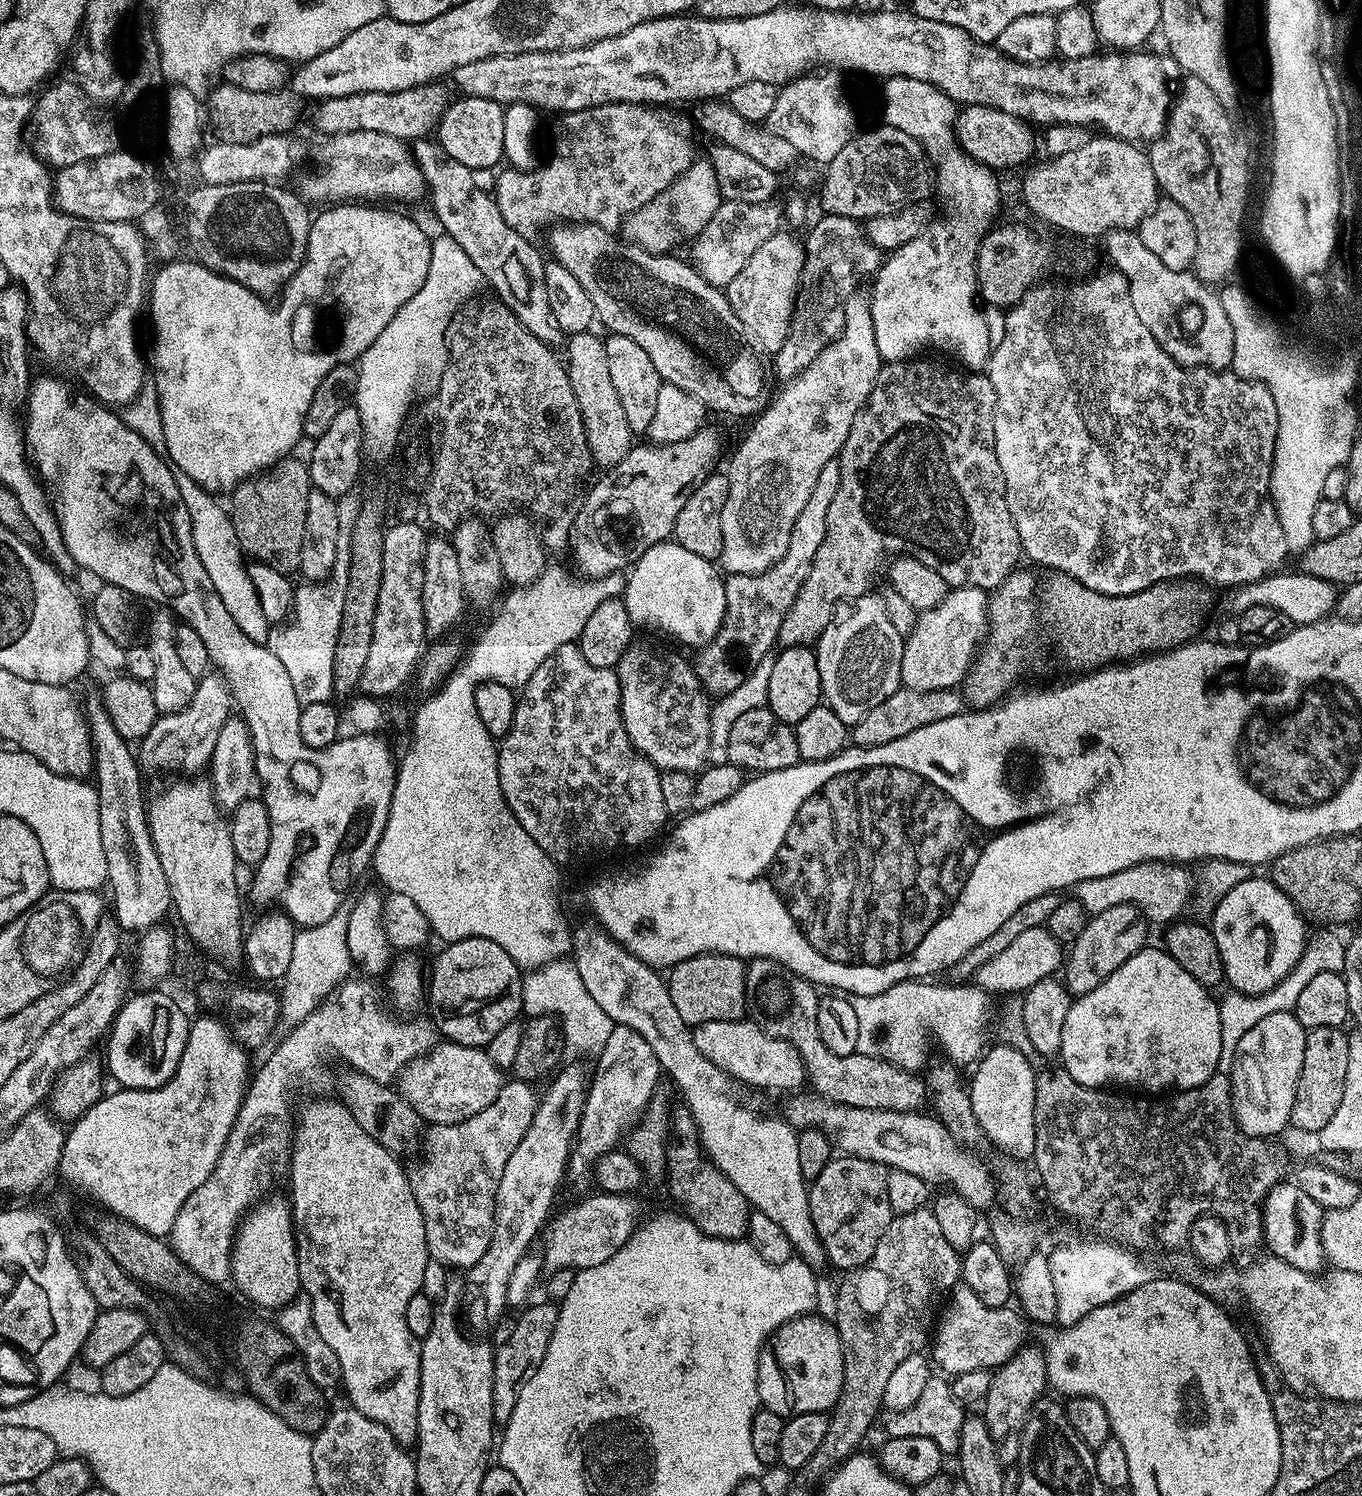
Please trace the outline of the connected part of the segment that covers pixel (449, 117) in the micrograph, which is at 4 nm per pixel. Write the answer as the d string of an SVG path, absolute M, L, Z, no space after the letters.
M461 95L460 100L453 99L448 109L442 114L439 124L436 125L435 139L454 158L454 162L462 162L462 166L470 169L488 167L495 169L497 163L504 160L504 110L505 105L490 102L490 98L474 98Z

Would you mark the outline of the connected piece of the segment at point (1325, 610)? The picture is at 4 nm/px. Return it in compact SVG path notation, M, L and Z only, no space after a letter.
M1280 570L1249 584L1238 584L1234 588L1227 589L1221 595L1224 596L1220 600L1221 613L1239 618L1246 610L1250 610L1250 606L1274 606L1274 610L1282 610L1282 614L1290 618L1292 625L1299 626L1325 619L1335 609L1338 595L1337 585L1306 574L1302 570L1284 571Z

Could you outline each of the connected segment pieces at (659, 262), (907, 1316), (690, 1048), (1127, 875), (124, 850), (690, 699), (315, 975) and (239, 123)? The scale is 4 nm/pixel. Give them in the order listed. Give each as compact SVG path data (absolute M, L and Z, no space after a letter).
M560 222L552 230L548 236L551 259L566 266L566 270L578 278L590 302L594 302L597 321L601 325L604 323L611 335L631 338L646 350L663 383L678 386L678 390L686 390L686 394L694 394L709 413L725 412L728 416L752 418L768 407L768 376L759 360L761 357L746 339L727 295L706 282L706 278L702 278L700 271L687 259L684 261L672 256L676 254L647 252L638 244L602 230L602 226L597 224Z
M925 1206L914 1210L914 1214L893 1216L890 1226L886 1226L886 1234L882 1234L878 1242L878 1250L870 1254L870 1262L843 1273L844 1281L836 1292L834 1317L836 1333L840 1335L844 1351L842 1390L836 1399L835 1408L831 1409L822 1446L818 1446L818 1450L814 1450L814 1454L804 1464L802 1475L806 1479L812 1480L815 1476L823 1477L831 1473L840 1461L849 1459L859 1449L856 1447L863 1442L868 1427L875 1422L876 1415L882 1412L883 1395L889 1377L893 1376L900 1362L919 1353L929 1343L930 1329L937 1319L938 1309L960 1280L961 1259L961 1253L950 1246L946 1238L942 1238L938 1218L934 1218L931 1207Z
M587 922L580 929L572 932L571 959L576 961L576 969L579 977L582 978L582 986L606 1010L606 1014L611 1018L613 1025L621 1024L630 1030L638 1030L642 1038L646 1038L650 1050L654 1050L654 1058L658 1058L661 1069L665 1073L672 1075L672 1080L676 1083L678 1091L684 1095L683 1103L688 1109L688 1113L694 1118L696 1123L696 1133L700 1136L700 1147L703 1155L711 1160L713 1166L728 1176L738 1190L749 1202L755 1211L766 1214L766 1218L771 1218L786 1230L790 1238L795 1255L813 1266L823 1265L824 1248L820 1245L820 1239L816 1236L813 1219L810 1218L810 1206L808 1205L808 1189L804 1175L798 1166L798 1132L787 1119L776 1116L759 1116L752 1108L744 1108L744 1104L738 1097L732 1096L728 1089L730 1077L710 1058L698 1054L698 1046L694 1046L690 1026L682 1022L674 1002L670 1002L668 985L665 977L657 969L652 968L646 962L642 962L634 954L630 954L626 949L621 948L618 942L614 942L604 933L604 929L595 923Z
M1162 860L1142 862L1126 870L1118 870L1118 874L1106 874L1106 878L1086 878L1078 882L1074 889L1074 898L1088 914L1110 910L1110 906L1133 904L1139 915L1149 920L1149 925L1167 926L1183 913L1180 911L1187 906L1192 892L1194 896L1194 876L1188 871L1187 867Z
M98 812L100 829L102 830L102 854L106 854L108 863L107 887L112 887L110 908L116 911L115 923L121 926L140 924L139 926L156 926L162 922L162 912L170 912L170 908L162 908L162 900L172 898L166 878L162 874L162 862L158 862L158 854L152 845L152 835L148 830L146 812Z
M632 642L628 649L622 654L621 660L614 667L616 677L620 683L620 714L622 722L626 726L626 734L633 747L640 755L646 757L651 764L660 772L691 772L699 773L705 767L706 761L710 756L710 747L712 739L710 738L710 700L703 688L700 687L700 680L696 677L695 667L691 663L688 664L680 656L663 656L656 648L651 648L648 644L638 644Z
M343 899L330 918L318 926L299 929L294 938L293 953L287 972L281 981L279 1018L270 1036L262 1044L253 1049L252 1058L257 1065L264 1064L274 1050L289 1033L297 1028L306 1017L314 1012L330 993L343 983L353 971L354 965L350 958L349 947L346 945L347 923L352 909L352 900Z
M227 82L215 85L207 95L206 109L207 109L207 125L209 131L215 133L213 139L223 144L249 144L256 141L258 138L285 135L291 133L301 114L302 106L304 106L304 99L298 95L290 86L282 89L274 89L270 92L253 92L251 90L244 90L237 85L232 85Z

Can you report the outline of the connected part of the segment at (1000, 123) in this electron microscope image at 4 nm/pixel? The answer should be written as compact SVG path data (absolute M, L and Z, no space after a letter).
M970 104L959 109L956 118L956 143L962 151L972 160L977 160L979 164L984 164L993 170L1000 168L1014 168L1018 164L1024 163L1038 148L1038 136L1035 136L1033 125L1026 120L1020 120L1014 114L1008 114L997 108L987 108L985 104Z

